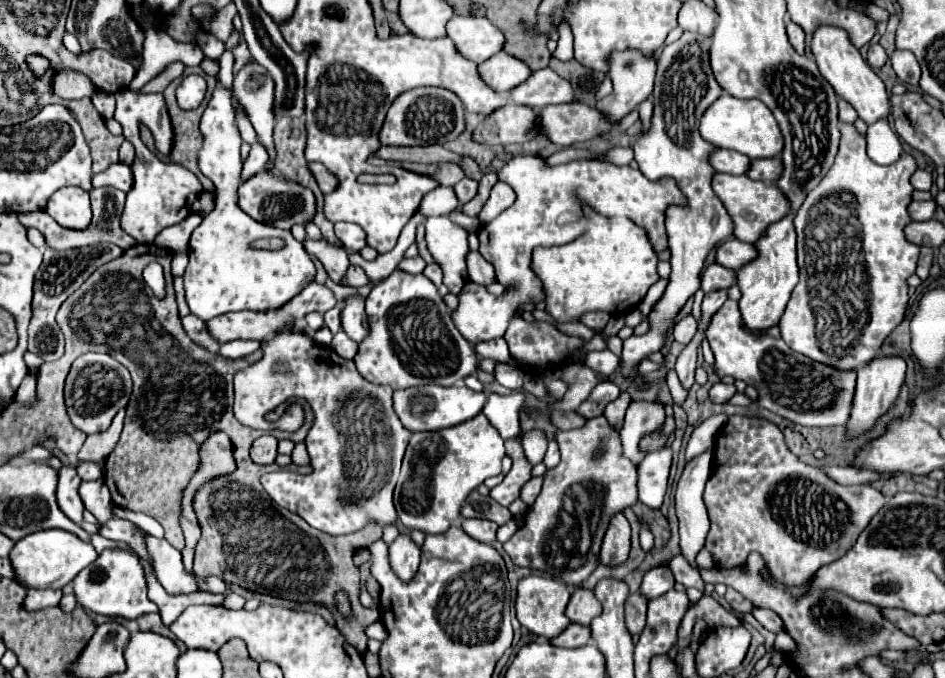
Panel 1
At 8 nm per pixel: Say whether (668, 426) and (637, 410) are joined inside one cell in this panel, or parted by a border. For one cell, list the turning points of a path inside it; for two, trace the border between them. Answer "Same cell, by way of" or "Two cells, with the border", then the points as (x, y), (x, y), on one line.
Two cells, with the border (645, 454), (639, 448), (640, 441), (643, 439), (643, 436), (660, 429), (665, 415)

